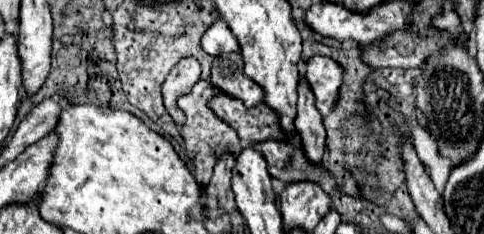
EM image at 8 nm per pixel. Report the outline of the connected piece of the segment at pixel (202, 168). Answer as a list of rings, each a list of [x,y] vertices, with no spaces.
[[[199,81],[191,89],[191,93],[177,99],[177,107],[185,113],[185,123],[179,127],[179,135],[183,137],[187,159],[193,161],[195,181],[199,183],[201,191],[203,191],[203,181],[211,179],[213,167],[221,155],[229,153],[233,157],[239,157],[239,153],[241,153],[241,143],[239,143],[237,133],[231,127],[227,127],[223,121],[219,121],[219,117],[215,117],[215,113],[211,113],[211,109],[207,109],[207,101],[213,95],[215,95],[215,87],[207,81]]]

